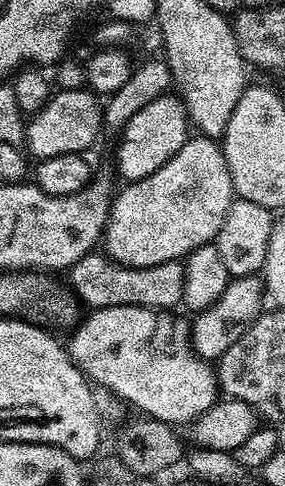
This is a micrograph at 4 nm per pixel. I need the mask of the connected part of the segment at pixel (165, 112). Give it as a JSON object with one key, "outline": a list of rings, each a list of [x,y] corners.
{"outline":[[[166,94],[155,98],[155,102],[147,102],[143,110],[139,110],[120,129],[121,141],[117,144],[117,172],[122,181],[132,182],[147,178],[147,174],[155,174],[159,166],[163,166],[182,148],[191,136],[189,114],[184,103],[176,95]]]}

